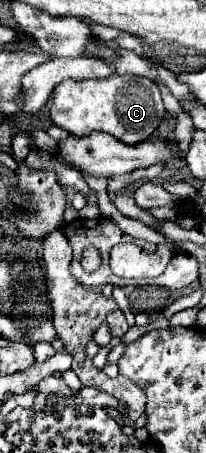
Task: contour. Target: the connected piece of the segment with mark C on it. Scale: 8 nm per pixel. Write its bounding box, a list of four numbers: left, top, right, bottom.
[49,74,165,144]

